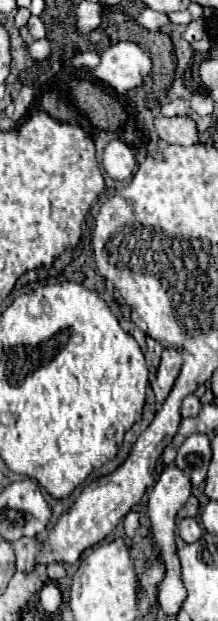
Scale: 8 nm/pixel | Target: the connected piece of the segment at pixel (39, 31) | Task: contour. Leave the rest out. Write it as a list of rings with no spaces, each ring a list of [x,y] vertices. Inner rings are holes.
[[[31,17],[27,21],[27,29],[29,29],[33,39],[43,39],[45,37],[45,25],[43,25],[43,21],[39,17]]]

